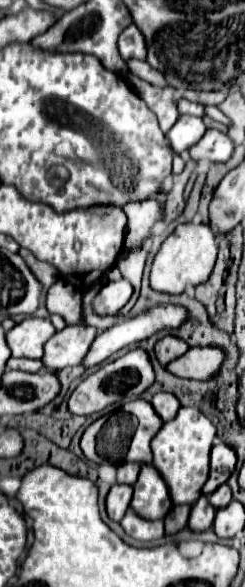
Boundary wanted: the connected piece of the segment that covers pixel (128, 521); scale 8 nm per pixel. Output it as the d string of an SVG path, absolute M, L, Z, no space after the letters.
M127 510L127 514L121 520L121 526L131 538L139 542L159 540L163 536L163 520L141 520L133 510Z

